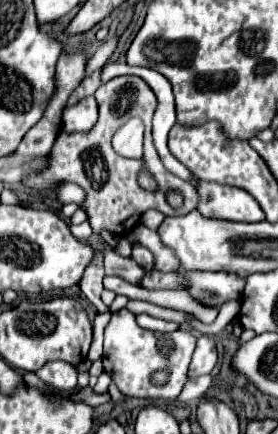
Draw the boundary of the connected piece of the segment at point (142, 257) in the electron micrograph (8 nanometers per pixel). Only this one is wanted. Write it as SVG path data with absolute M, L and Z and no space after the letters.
M134 243L132 245L132 259L140 267L144 267L146 271L152 271L152 253L144 245L140 245L140 243Z

